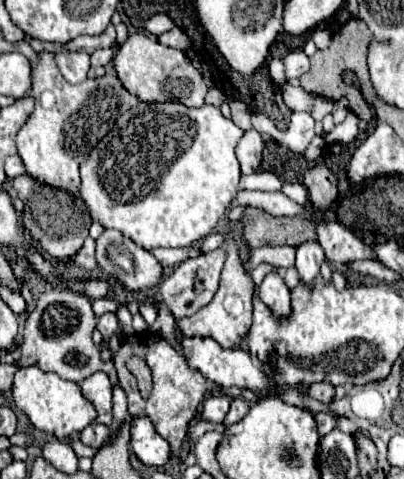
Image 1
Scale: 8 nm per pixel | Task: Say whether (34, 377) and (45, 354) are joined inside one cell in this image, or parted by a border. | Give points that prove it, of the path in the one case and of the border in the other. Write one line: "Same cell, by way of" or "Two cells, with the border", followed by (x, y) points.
Two cells, with the border (20, 368), (38, 365), (42, 372), (58, 374), (60, 378), (71, 380), (80, 385)

